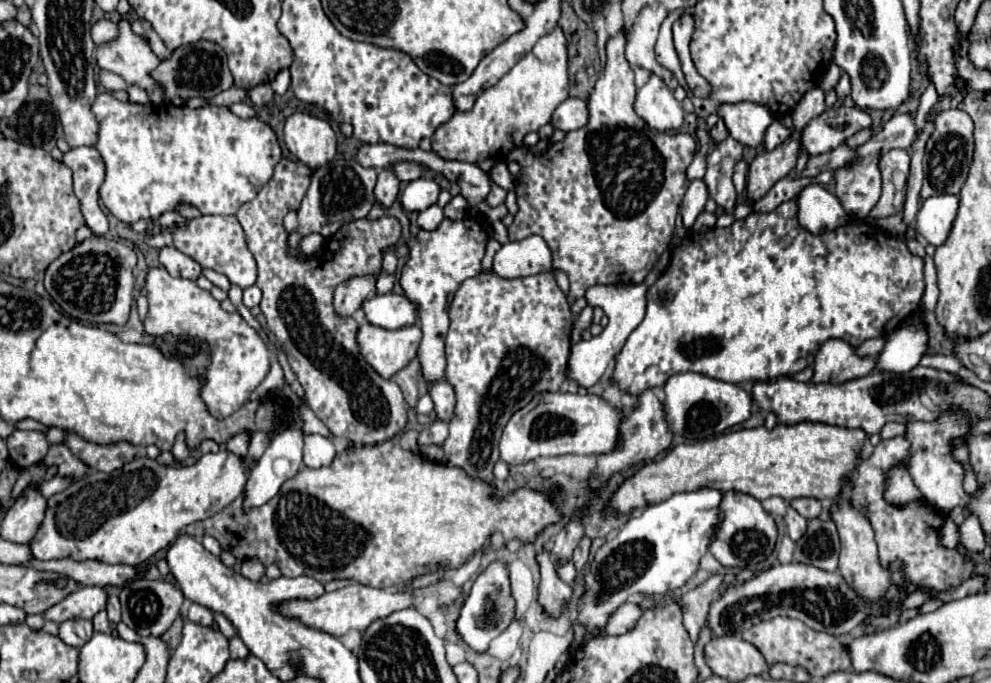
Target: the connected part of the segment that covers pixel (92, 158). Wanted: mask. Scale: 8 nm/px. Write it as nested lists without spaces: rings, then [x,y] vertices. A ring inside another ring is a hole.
[[[74,148],[68,150],[62,162],[74,172],[74,192],[82,202],[86,224],[94,234],[108,234],[108,218],[98,206],[98,190],[104,182],[104,160],[96,148]]]

